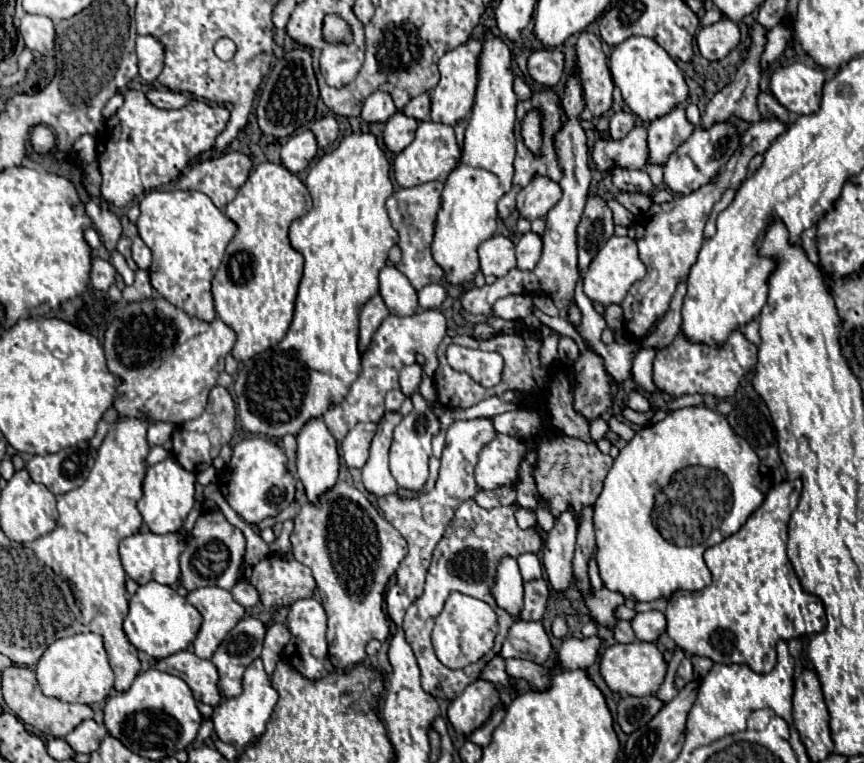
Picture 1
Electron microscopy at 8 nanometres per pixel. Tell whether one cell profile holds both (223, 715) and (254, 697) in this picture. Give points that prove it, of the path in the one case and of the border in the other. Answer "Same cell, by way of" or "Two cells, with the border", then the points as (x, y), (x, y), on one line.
Same cell, by way of (240, 711)

